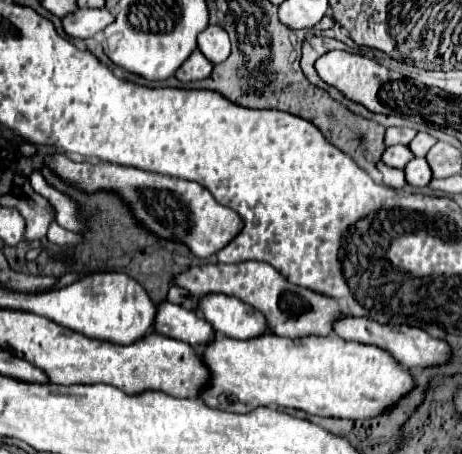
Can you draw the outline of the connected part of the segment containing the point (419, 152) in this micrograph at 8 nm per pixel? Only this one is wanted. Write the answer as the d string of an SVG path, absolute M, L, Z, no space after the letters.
M419 132L411 142L409 142L409 150L415 154L415 157L425 157L425 152L435 144L437 140L433 136L429 136L427 132Z

